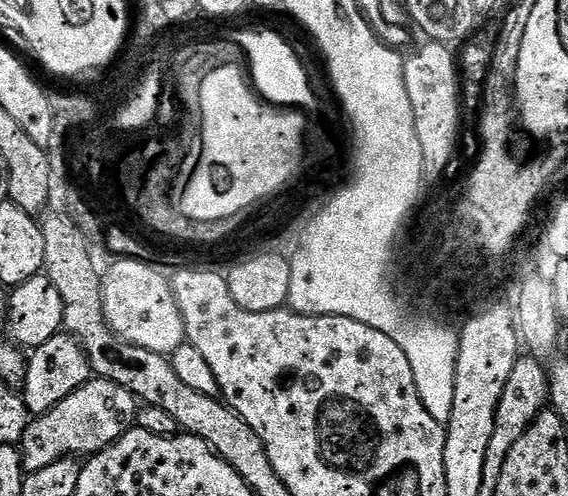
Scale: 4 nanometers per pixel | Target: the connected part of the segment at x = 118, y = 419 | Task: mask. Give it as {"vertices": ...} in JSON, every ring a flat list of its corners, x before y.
{"vertices":[[93,377,86,385,70,393,70,397,56,403,54,409,31,420,18,444,20,464,25,472,31,473,46,469,46,465,54,465,59,459,80,455,91,457,122,438,125,431,132,430,137,419,136,396,114,381]]}

